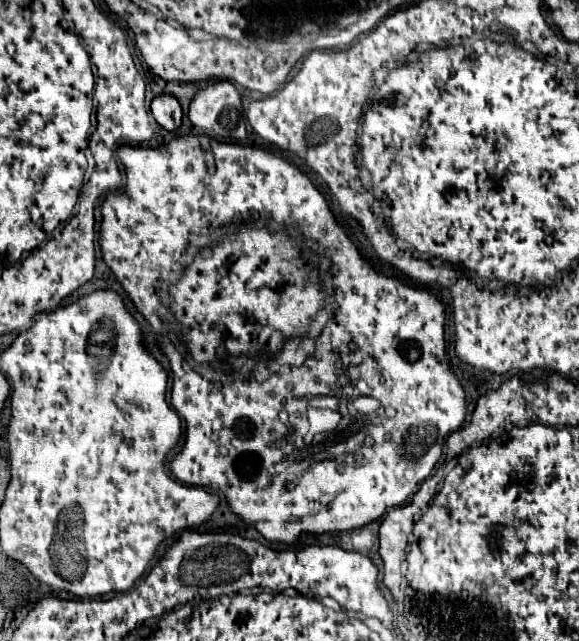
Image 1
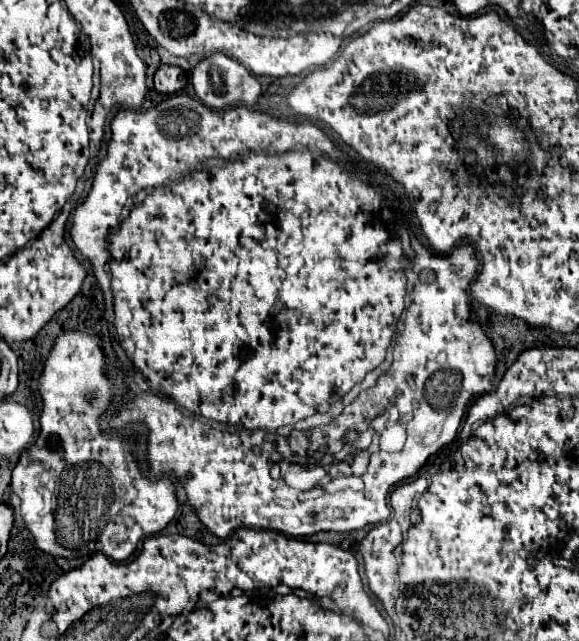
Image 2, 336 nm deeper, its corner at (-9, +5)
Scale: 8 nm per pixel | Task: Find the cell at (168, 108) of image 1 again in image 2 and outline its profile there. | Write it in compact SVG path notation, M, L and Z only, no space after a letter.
M161 65L155 73L155 89L161 93L175 93L187 85L187 73L181 67Z

